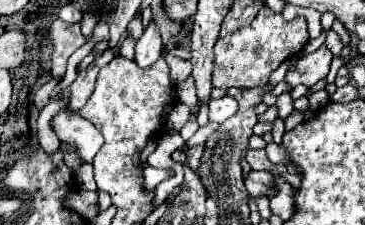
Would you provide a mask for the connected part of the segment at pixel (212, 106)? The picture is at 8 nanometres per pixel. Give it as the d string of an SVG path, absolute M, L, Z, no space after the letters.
M222 96L218 100L210 100L208 102L208 118L212 122L224 122L226 118L230 118L232 114L238 112L238 102L230 96Z

